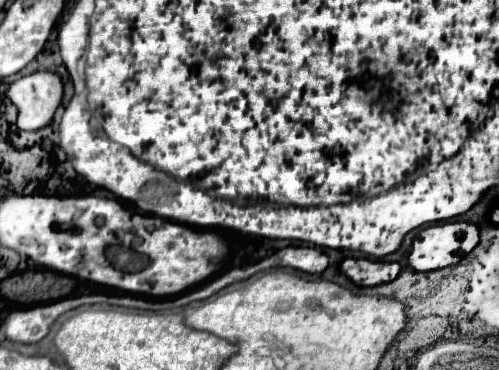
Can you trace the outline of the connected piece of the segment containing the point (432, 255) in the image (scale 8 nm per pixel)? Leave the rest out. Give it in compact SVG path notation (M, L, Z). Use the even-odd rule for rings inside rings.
M456 221L456 223L426 227L412 241L412 249L406 257L408 269L424 273L424 271L436 271L436 269L442 269L442 267L448 267L448 265L456 265L464 255L468 255L478 245L478 241L480 241L478 227L474 223Z

